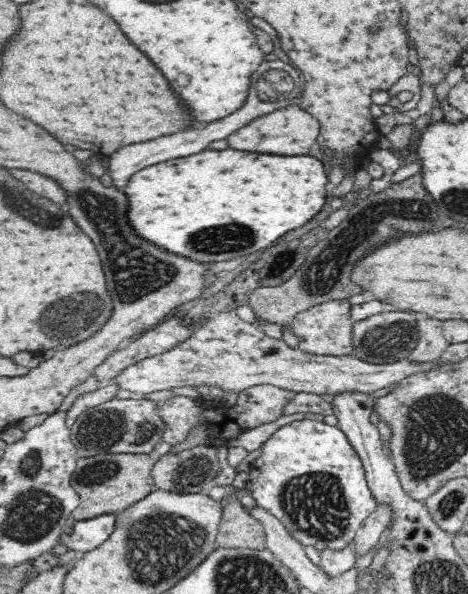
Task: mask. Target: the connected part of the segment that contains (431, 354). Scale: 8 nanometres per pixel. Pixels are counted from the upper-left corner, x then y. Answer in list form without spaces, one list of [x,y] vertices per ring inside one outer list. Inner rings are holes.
[[[416,313],[419,340],[408,355],[408,360],[420,363],[437,362],[449,345],[442,329],[443,322],[438,319],[428,319],[424,313]]]

